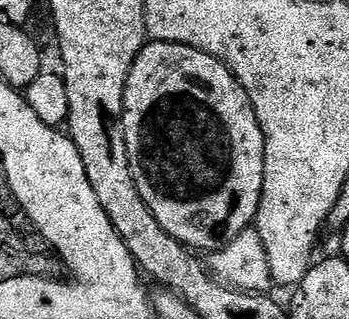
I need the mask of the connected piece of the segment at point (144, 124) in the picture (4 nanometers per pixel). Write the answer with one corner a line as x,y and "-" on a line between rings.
147,41
142,51
132,64
132,72
126,81
124,92
124,110
122,111
122,131
128,152
128,164
132,172
132,180
136,180
136,188
144,200
144,204
156,216
160,228
168,232
183,246
194,252
215,252
236,240
246,229
255,225
260,208
260,196
264,188
264,132
256,120
256,112
252,108
252,100
248,100
248,92
236,80
236,76
220,60
208,56
191,46
172,44
171,42

